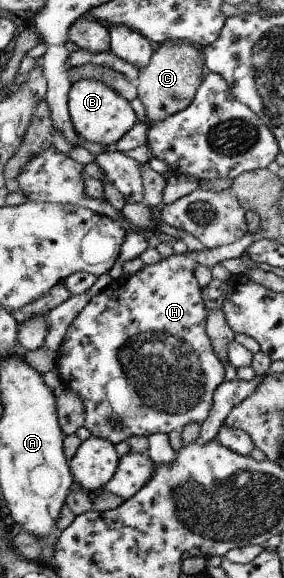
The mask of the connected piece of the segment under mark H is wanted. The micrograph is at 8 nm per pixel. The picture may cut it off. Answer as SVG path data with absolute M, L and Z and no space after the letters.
M246 233L244 238L237 240L229 245L224 245L215 249L206 249L201 252L186 252L181 255L170 255L168 258L162 258L160 262L155 265L146 265L144 269L132 274L132 276L121 275L116 279L112 279L100 294L93 296L88 301L88 304L76 315L74 322L68 327L66 338L62 346L60 346L57 355L57 369L61 376L62 384L68 386L73 390L85 406L85 423L84 427L88 428L92 437L100 437L101 439L111 442L113 445L119 442L126 442L127 438L131 436L149 437L154 433L166 433L173 430L181 431L186 424L190 422L198 422L202 424L209 415L213 404L214 391L220 384L224 382L224 364L216 356L215 350L212 346L212 341L205 329L206 311L204 300L202 299L199 282L195 277L195 266L204 265L208 268L213 268L216 264L229 258L242 257L245 250L258 238L255 233L251 235Z

